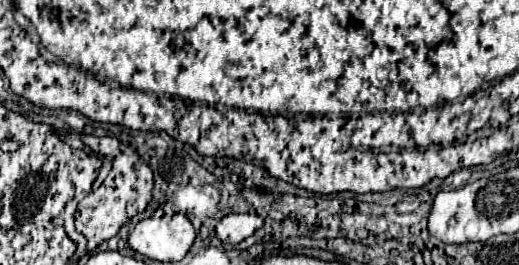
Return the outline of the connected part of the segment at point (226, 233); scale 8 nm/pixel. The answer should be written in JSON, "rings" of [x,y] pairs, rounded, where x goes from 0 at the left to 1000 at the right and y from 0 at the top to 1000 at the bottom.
{"rings":[[[437,808],[418,845],[418,898],[430,921],[461,921],[503,853],[503,823],[487,808]]]}

